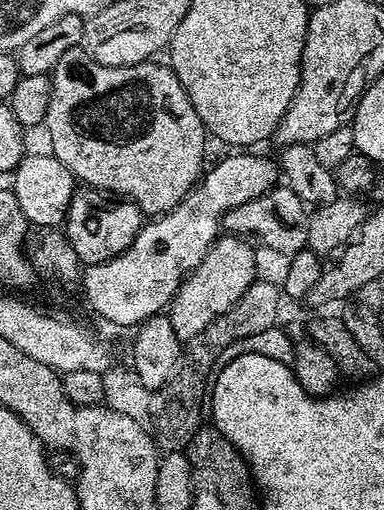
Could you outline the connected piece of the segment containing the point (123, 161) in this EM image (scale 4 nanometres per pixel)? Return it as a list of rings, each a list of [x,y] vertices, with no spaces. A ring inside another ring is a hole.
[[[77,48],[62,55],[62,60],[53,68],[50,75],[52,79],[52,91],[50,92],[50,104],[46,108],[46,116],[42,123],[42,130],[48,133],[48,146],[53,158],[58,159],[71,172],[77,183],[86,185],[96,192],[107,192],[112,196],[119,196],[121,199],[131,202],[140,210],[144,216],[159,216],[167,214],[175,206],[184,201],[192,193],[194,187],[202,177],[202,171],[206,163],[203,158],[203,150],[206,143],[206,131],[198,112],[192,107],[192,102],[186,96],[178,76],[172,70],[171,65],[159,66],[159,61],[149,60],[130,64],[129,66],[107,66],[94,60],[83,48]]]

